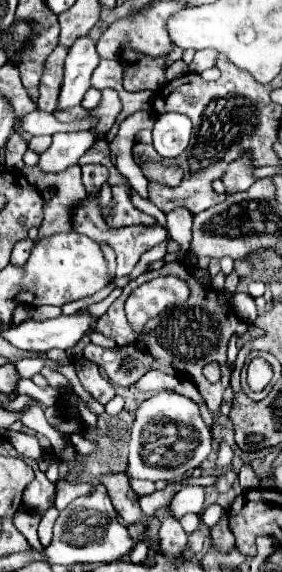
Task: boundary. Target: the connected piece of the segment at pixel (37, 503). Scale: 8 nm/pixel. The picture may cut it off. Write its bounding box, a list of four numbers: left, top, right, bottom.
[22,459,54,513]

